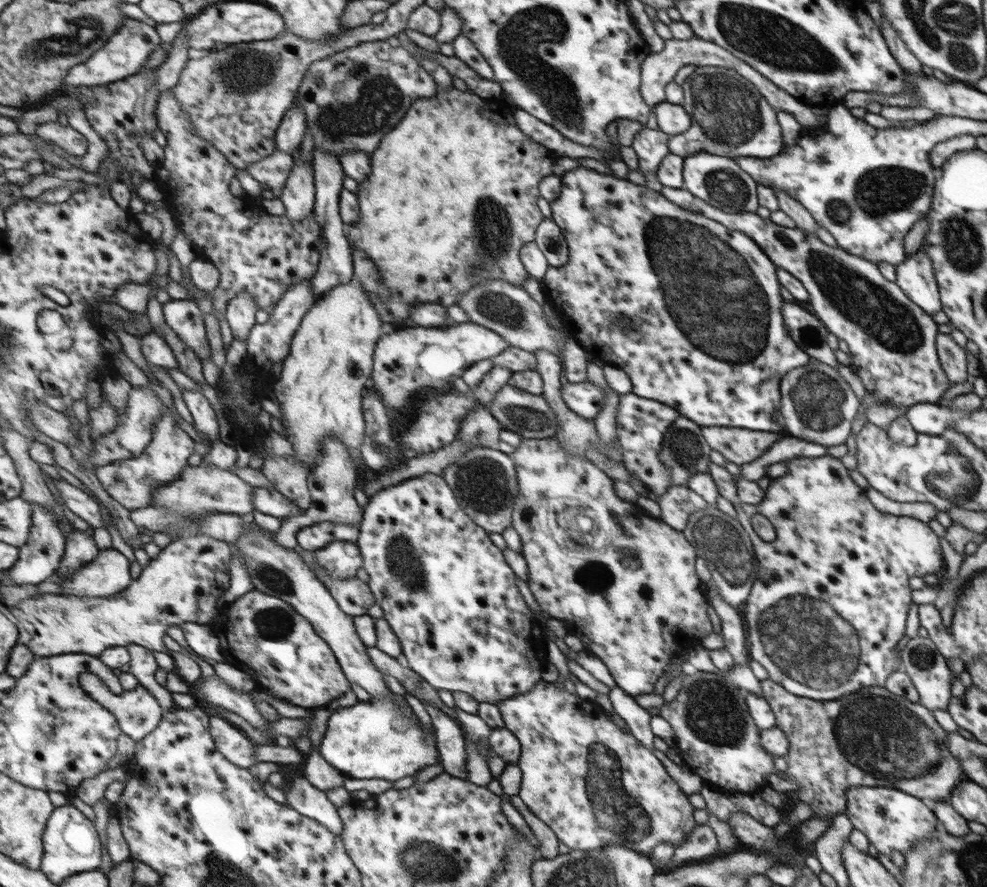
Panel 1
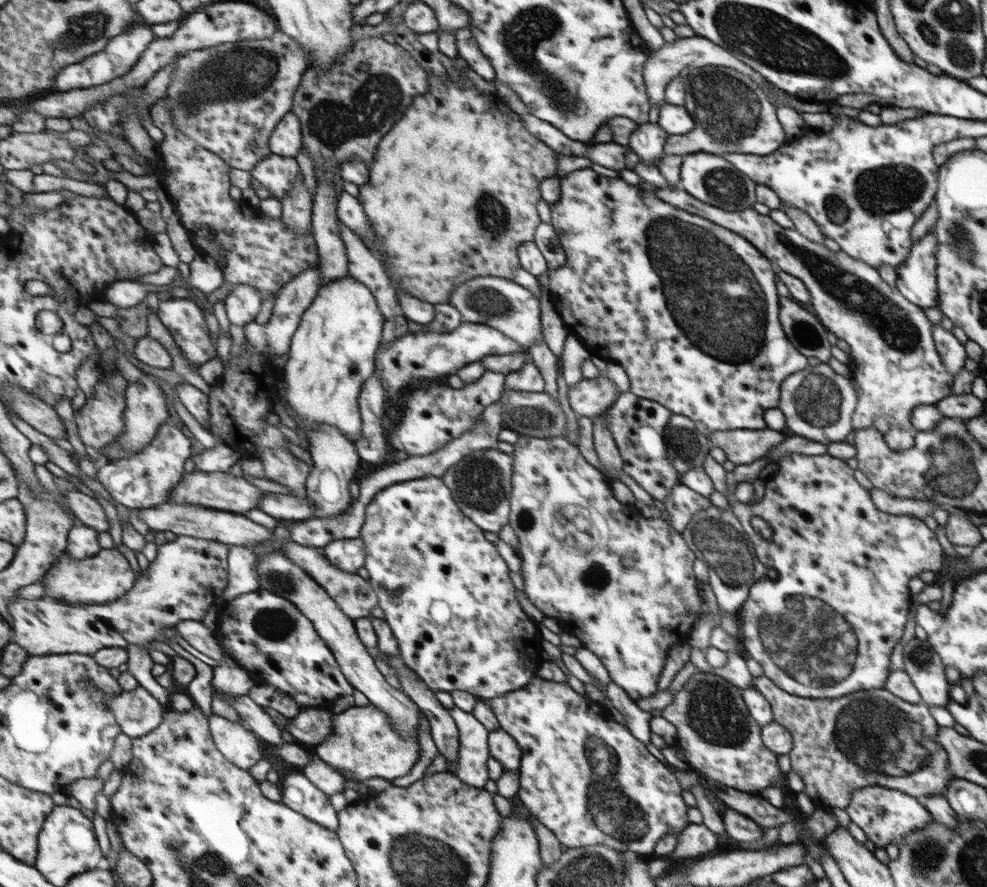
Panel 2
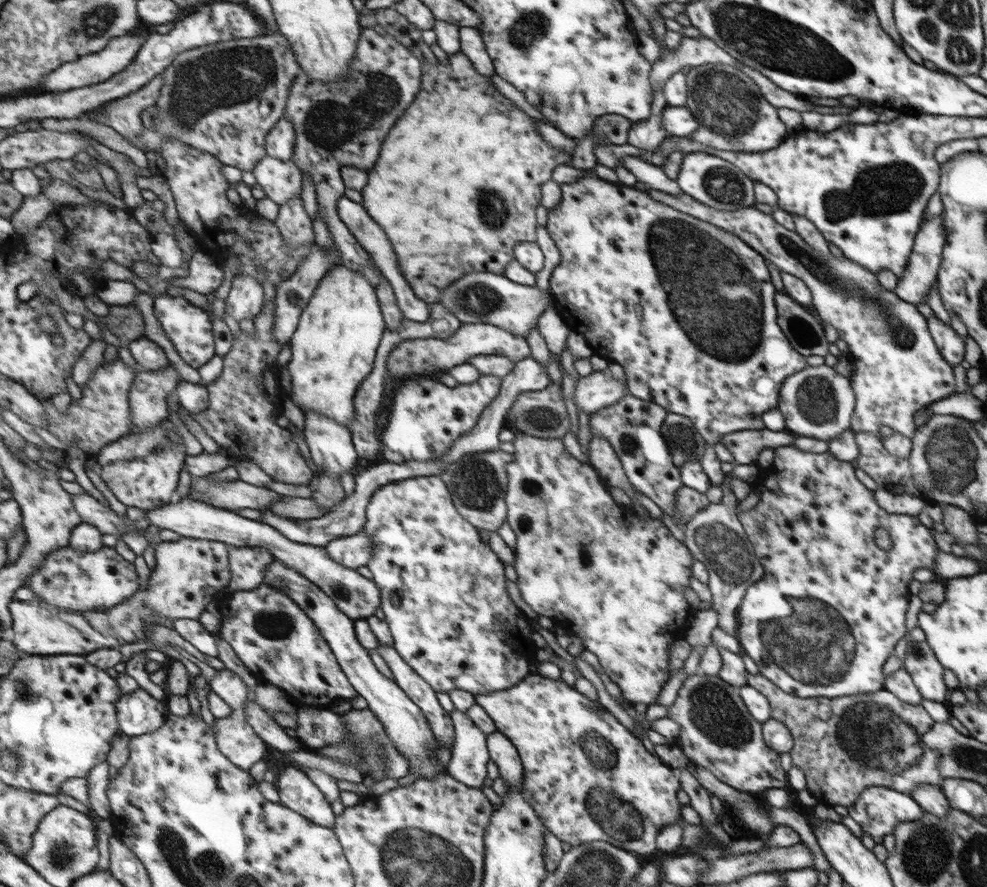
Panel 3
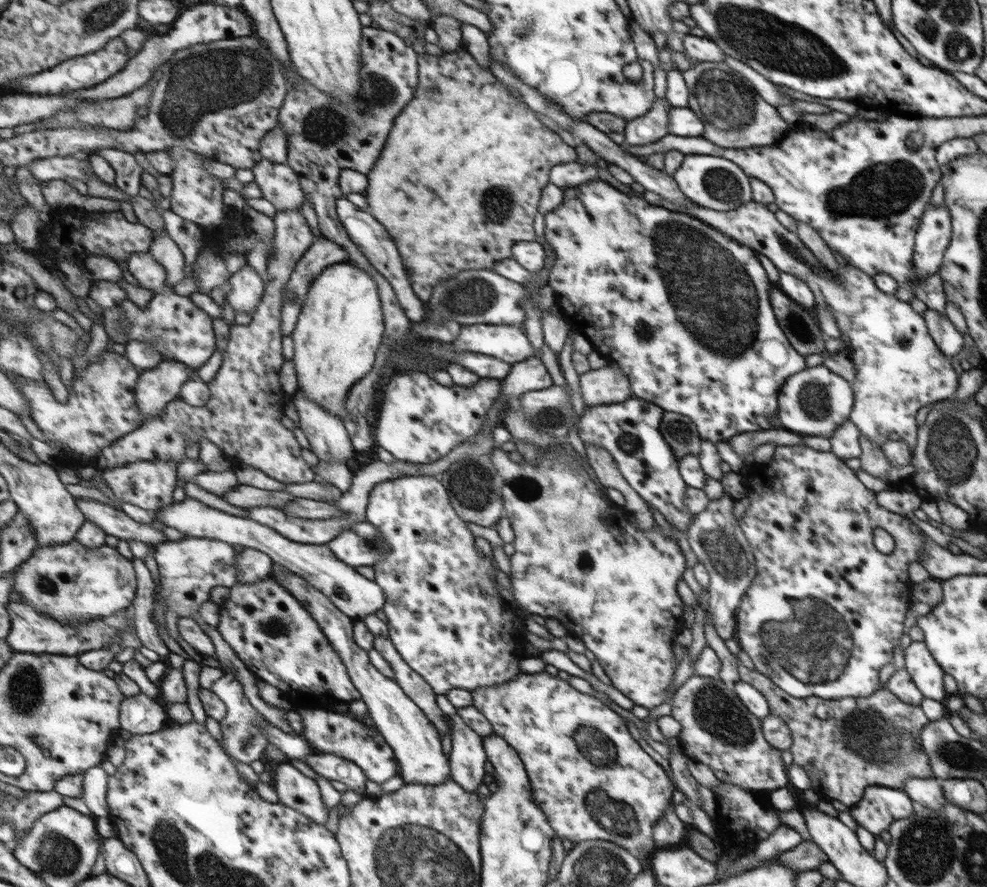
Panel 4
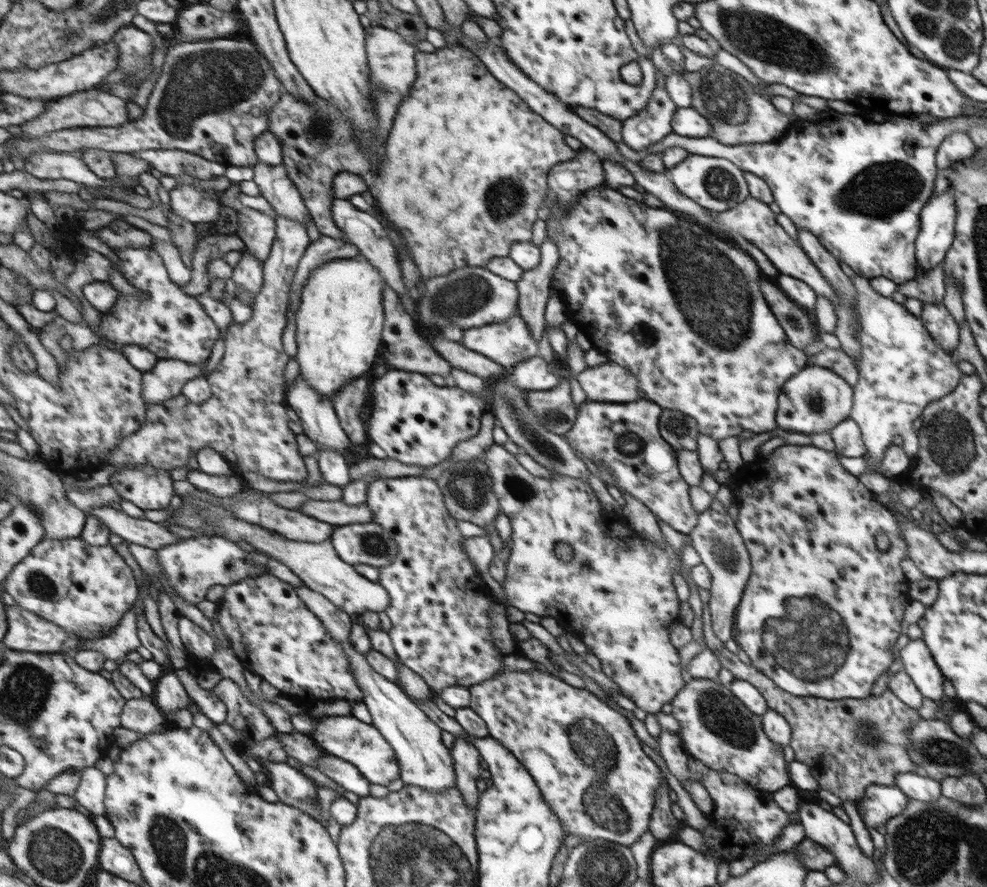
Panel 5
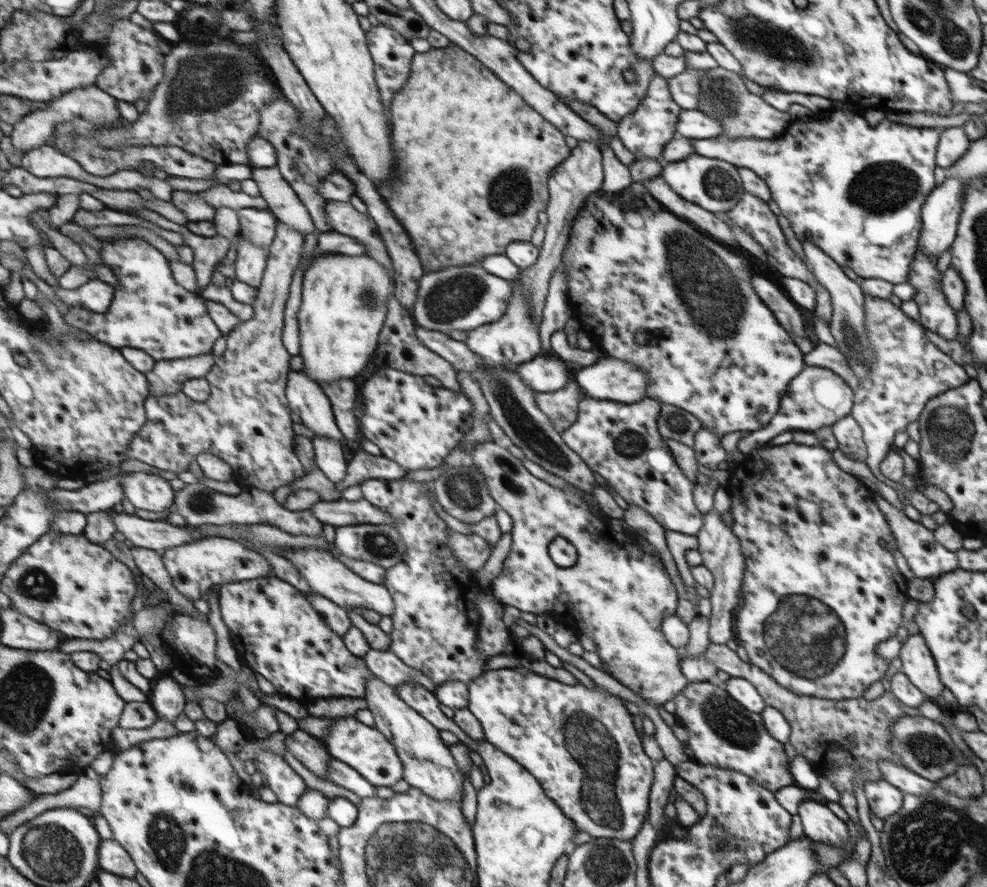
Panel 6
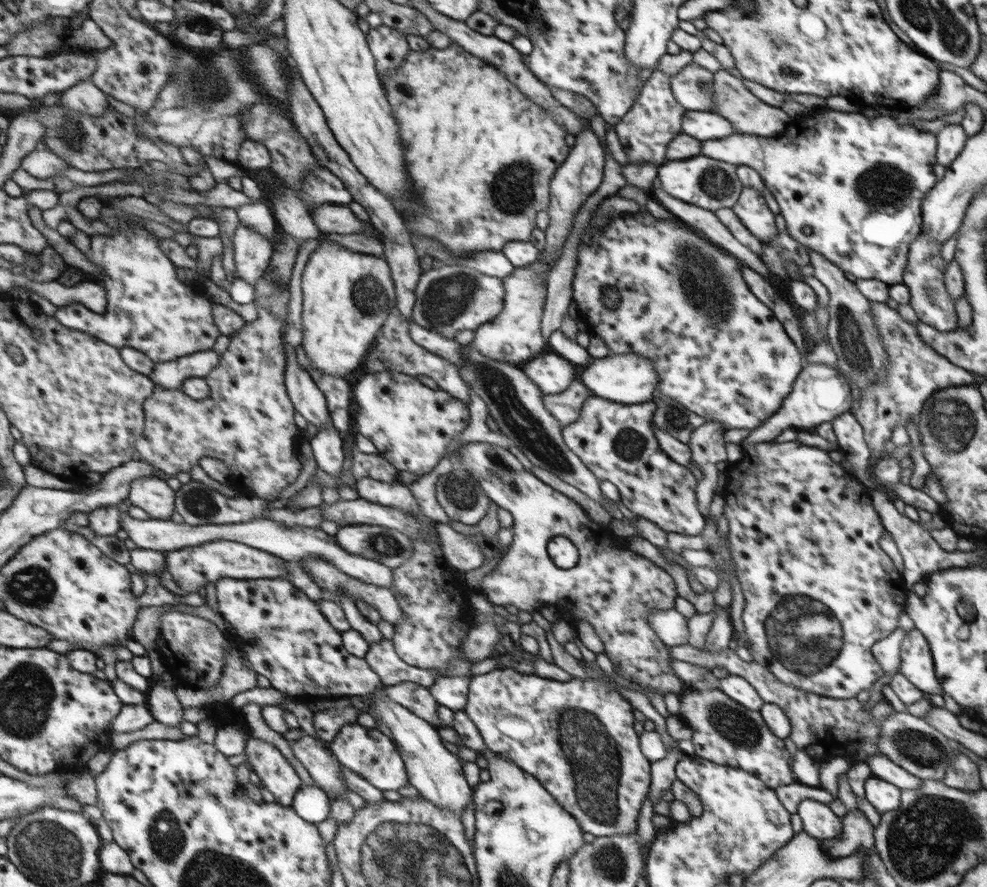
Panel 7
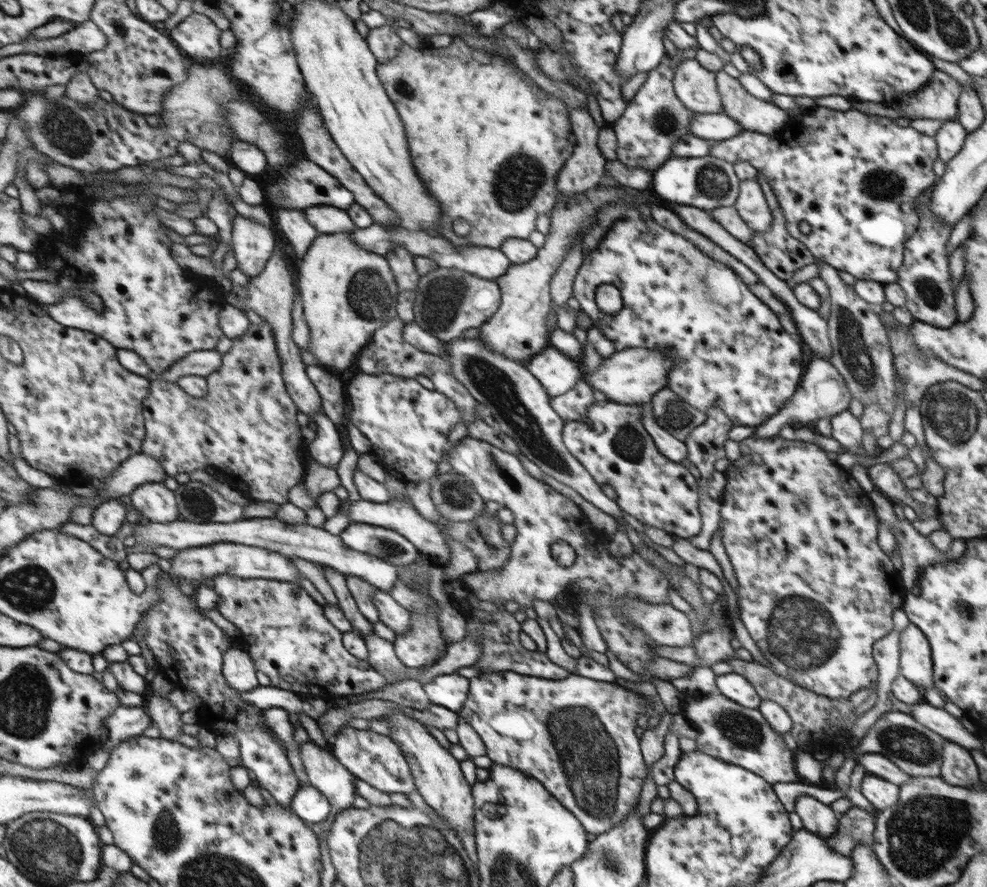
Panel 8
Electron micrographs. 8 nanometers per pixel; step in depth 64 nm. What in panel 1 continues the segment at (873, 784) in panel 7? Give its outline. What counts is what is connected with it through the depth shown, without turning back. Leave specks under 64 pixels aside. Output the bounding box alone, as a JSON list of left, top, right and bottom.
[845,786,939,858]

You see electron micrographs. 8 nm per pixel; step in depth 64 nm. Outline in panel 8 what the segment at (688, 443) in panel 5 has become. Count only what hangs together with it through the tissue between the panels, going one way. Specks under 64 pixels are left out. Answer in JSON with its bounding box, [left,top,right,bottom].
[650,386,707,442]

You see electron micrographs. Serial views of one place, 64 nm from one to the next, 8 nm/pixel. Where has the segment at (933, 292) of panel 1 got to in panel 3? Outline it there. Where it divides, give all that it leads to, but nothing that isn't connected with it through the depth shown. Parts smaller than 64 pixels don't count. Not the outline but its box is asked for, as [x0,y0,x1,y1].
[894,214,946,305]

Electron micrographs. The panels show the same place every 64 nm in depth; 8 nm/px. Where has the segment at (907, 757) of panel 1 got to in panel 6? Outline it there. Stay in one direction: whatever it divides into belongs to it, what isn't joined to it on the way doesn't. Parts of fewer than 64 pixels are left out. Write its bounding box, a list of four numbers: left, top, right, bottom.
[704,643,908,794]

